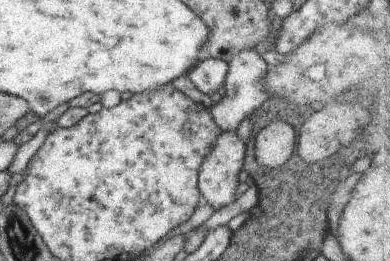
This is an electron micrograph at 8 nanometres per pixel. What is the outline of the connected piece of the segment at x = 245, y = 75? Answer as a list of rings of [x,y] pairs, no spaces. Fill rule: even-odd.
[[[245,48],[237,53],[232,53],[227,65],[225,79],[223,80],[223,85],[225,85],[223,95],[220,95],[218,100],[214,99],[207,111],[219,130],[235,132],[236,126],[243,117],[255,113],[261,104],[272,102],[258,82],[261,74],[265,73],[269,66],[253,48]]]

